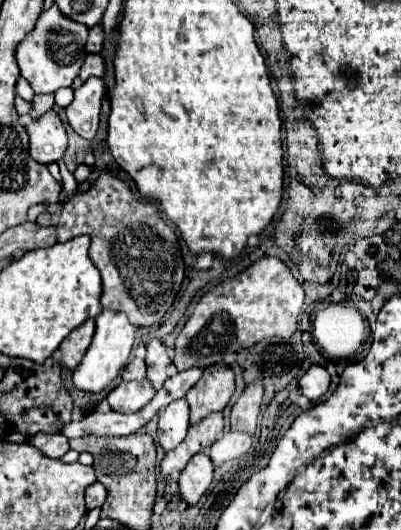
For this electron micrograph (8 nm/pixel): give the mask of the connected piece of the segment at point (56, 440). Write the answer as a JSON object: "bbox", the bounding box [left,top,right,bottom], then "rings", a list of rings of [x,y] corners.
{"bbox":[29,433,70,459],"rings":[[[57,433],[57,435],[33,435],[29,439],[29,443],[51,459],[61,459],[70,448],[69,439],[61,433]]]}

